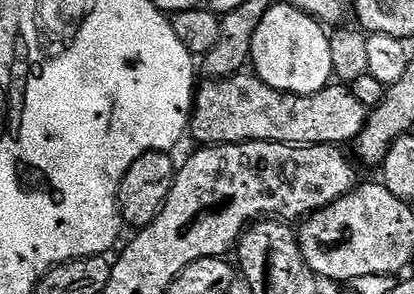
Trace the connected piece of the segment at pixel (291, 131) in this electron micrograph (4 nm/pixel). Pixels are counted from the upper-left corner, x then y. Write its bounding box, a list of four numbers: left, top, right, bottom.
[191,73,367,147]

